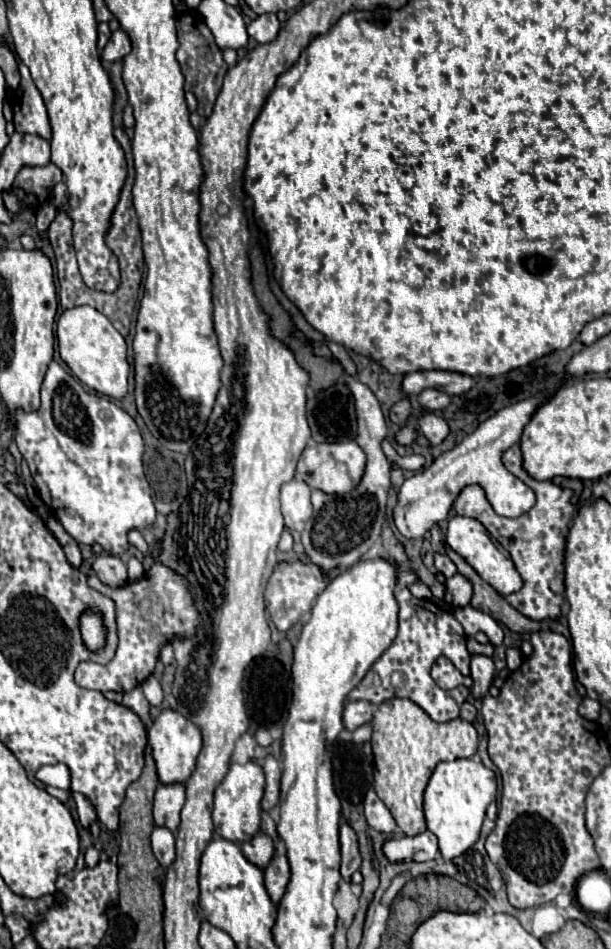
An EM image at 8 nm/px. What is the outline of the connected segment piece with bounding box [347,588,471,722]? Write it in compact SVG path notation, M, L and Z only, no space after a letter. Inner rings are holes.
M397 588L395 590L395 598L399 602L399 632L397 638L393 640L393 644L381 654L381 658L369 668L369 672L365 674L365 678L349 692L347 700L365 700L371 704L381 704L389 698L409 698L413 700L417 706L421 706L435 722L449 722L459 718L459 708L461 704L467 700L469 690L465 686L459 686L459 690L443 690L435 684L435 680L431 678L431 666L439 656L449 658L457 670L461 670L463 676L469 676L469 652L465 648L465 632L461 628L461 624L457 620L453 620L453 614L443 610L439 604L435 604L433 600L419 600L415 598L407 588Z

